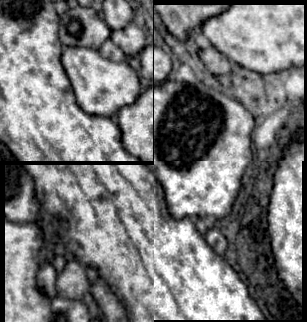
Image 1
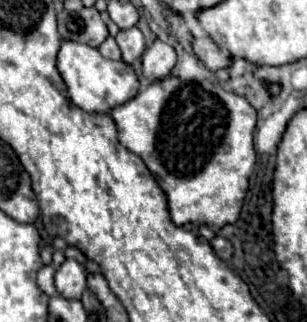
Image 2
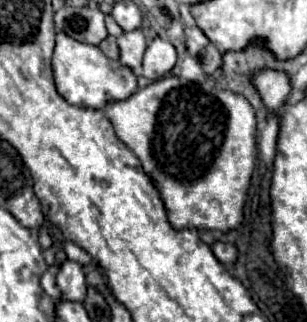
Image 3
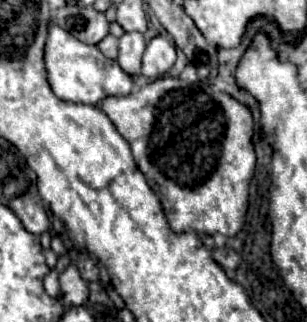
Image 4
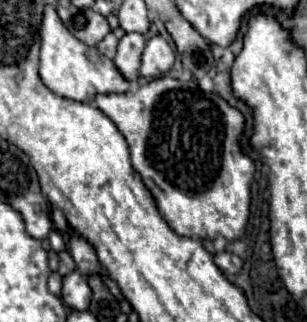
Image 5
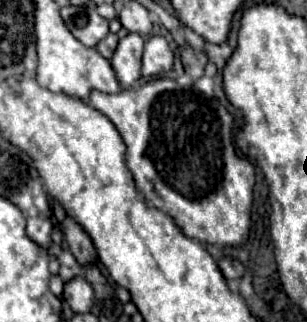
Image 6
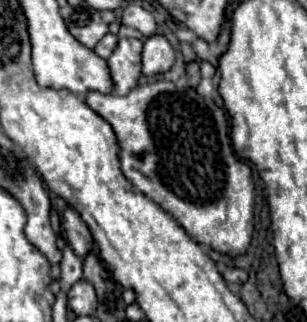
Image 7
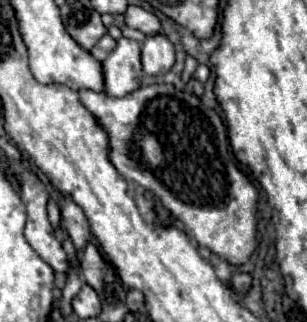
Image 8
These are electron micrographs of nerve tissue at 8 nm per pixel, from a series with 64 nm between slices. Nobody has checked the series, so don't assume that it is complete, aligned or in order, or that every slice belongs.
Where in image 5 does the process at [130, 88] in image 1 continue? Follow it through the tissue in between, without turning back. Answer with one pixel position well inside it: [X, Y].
[71, 70]

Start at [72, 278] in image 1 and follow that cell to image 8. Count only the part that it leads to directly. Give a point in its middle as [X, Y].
[86, 305]

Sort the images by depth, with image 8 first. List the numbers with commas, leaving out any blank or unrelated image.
8, 7, 6, 5, 4, 3, 2, 1

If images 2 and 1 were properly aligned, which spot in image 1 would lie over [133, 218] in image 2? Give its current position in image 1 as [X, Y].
[137, 222]

